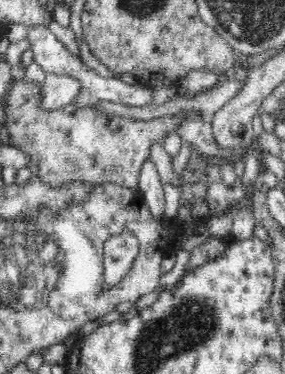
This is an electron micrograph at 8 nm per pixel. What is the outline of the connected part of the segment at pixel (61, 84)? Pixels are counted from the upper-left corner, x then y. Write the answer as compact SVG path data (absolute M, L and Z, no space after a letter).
M46 74L44 84L41 87L42 108L46 110L60 109L66 104L72 103L82 89L75 79L67 75Z

